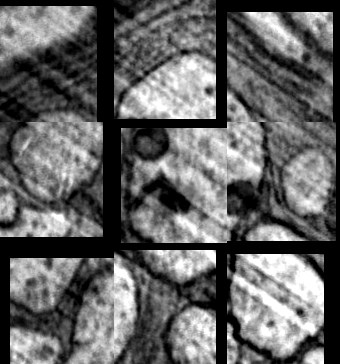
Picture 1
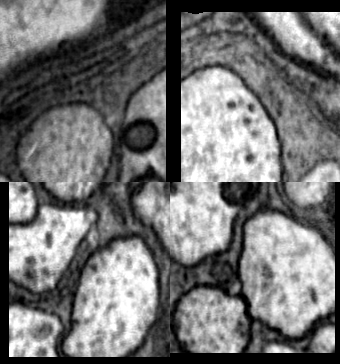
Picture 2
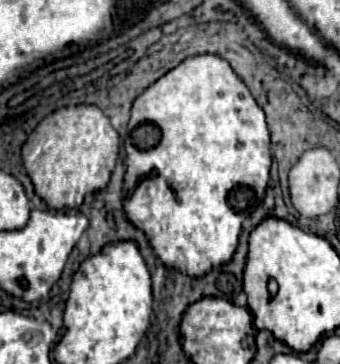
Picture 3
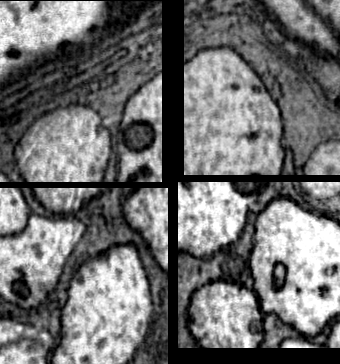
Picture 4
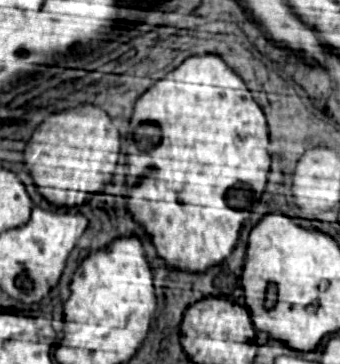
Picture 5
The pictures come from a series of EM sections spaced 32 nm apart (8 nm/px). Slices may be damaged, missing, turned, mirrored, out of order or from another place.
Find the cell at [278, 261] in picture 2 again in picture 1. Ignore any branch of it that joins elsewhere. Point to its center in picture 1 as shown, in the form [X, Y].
[278, 299]

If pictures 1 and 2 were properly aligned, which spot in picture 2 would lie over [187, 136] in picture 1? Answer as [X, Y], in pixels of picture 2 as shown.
[191, 142]

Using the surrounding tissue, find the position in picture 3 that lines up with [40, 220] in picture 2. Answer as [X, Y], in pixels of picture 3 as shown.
[31, 227]

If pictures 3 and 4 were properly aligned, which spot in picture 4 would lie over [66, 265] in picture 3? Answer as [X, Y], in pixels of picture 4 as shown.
[63, 271]

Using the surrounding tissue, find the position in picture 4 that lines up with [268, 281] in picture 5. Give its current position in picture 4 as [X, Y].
[276, 265]

